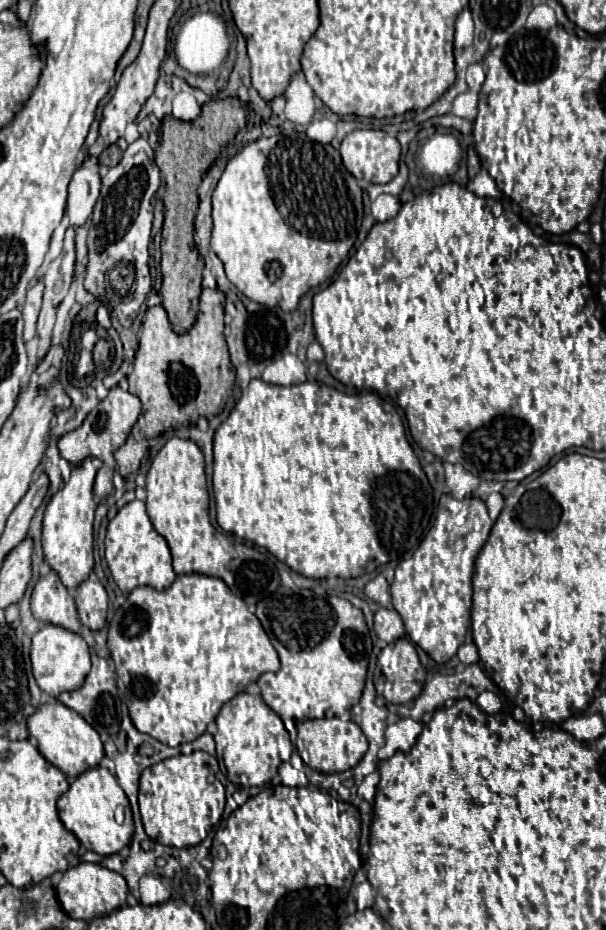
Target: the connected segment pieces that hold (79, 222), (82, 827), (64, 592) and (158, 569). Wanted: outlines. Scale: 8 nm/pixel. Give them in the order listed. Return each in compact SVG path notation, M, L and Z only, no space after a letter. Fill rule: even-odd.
M85 160L79 170L75 170L71 184L69 184L69 198L67 198L67 214L73 228L81 228L93 212L93 206L99 198L101 178L99 178L99 164L95 160Z
M95 766L79 774L71 784L69 790L57 800L57 810L59 818L65 824L69 832L73 832L79 842L87 848L93 850L101 856L115 854L123 850L131 836L133 836L133 820L131 820L131 810L129 810L129 800L121 786L117 784L117 778L103 766ZM125 806L125 822L119 824L115 820L115 808Z
M55 570L41 576L31 594L31 612L39 622L57 624L79 632L79 616L71 592L61 584Z
M133 500L125 504L109 522L107 536L105 536L105 560L109 564L115 584L125 594L129 594L137 586L151 586L155 590L165 590L173 584L177 576L171 566L169 546L165 538L153 528L145 512L145 504L141 500Z

